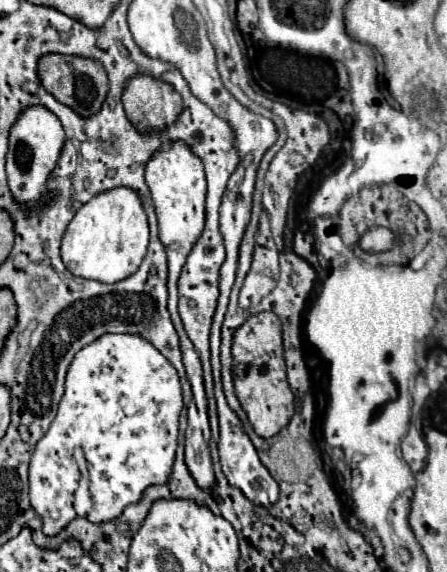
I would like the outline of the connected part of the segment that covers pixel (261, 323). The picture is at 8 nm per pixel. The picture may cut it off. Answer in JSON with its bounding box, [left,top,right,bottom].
[233,311,295,437]

